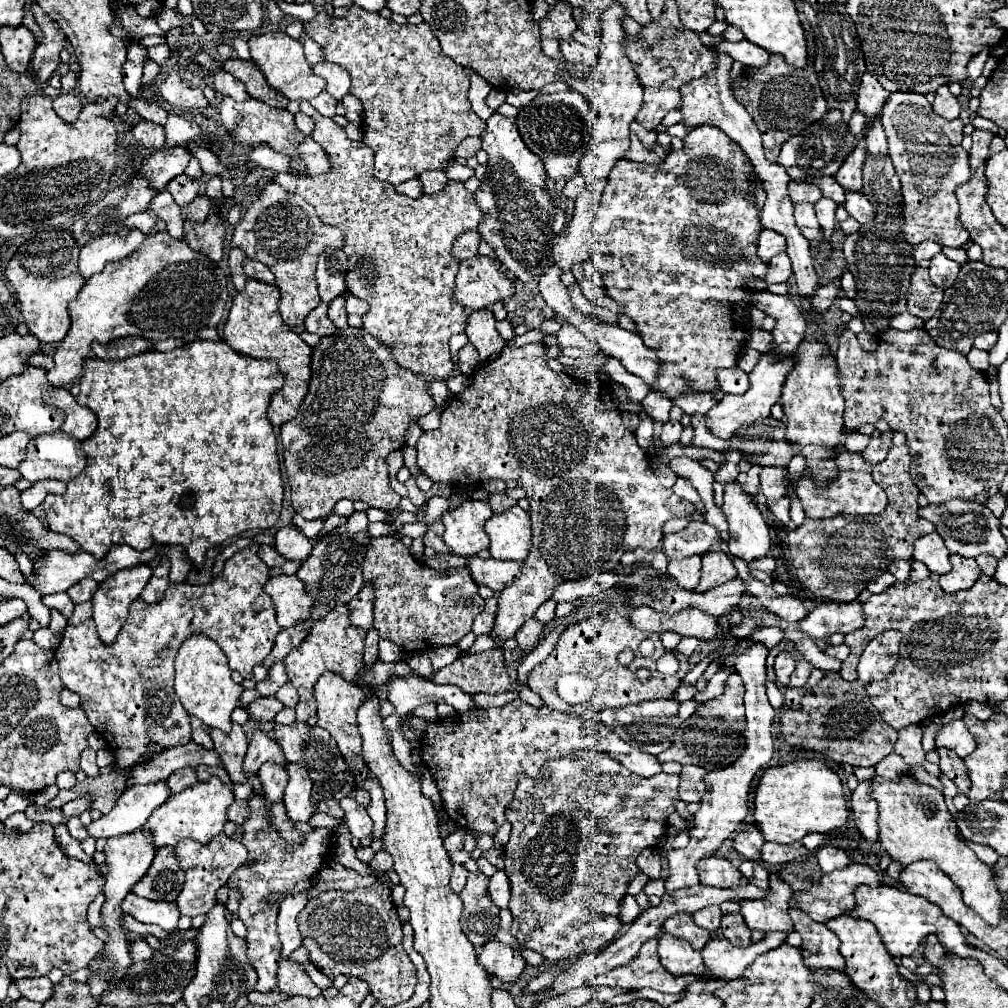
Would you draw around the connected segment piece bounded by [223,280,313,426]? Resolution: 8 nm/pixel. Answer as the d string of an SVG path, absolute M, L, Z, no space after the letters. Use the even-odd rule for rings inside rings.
M249 280L245 290L239 292L233 300L225 330L223 330L223 340L237 350L239 354L251 356L251 358L271 358L279 364L283 376L285 376L285 386L273 396L267 418L271 420L273 426L281 426L291 420L293 414L297 414L297 408L301 406L301 400L305 400L305 392L309 386L309 356L313 352L311 346L307 346L299 334L295 334L287 324L283 324L279 316L279 288L269 286L257 280Z

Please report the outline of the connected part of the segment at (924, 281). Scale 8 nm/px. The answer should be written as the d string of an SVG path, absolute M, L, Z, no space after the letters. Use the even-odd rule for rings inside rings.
M929 276L911 277L910 289L907 294L907 310L909 314L921 318L921 320L929 320L937 308L941 308L943 301L943 290L939 290Z

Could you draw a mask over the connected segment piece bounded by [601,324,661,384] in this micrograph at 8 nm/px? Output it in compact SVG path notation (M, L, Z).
M605 324L605 332L601 332L603 350L609 356L619 358L619 362L635 376L643 378L647 384L657 380L657 372L661 368L655 352L643 344L637 334L631 334L619 326Z

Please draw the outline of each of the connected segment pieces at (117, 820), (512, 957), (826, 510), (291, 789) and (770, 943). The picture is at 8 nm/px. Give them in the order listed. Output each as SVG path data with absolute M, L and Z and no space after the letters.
M151 782L145 786L127 788L109 814L93 820L87 826L87 834L93 838L113 838L121 834L131 834L147 822L151 812L169 798L169 788L165 782Z
M499 940L487 942L479 952L477 962L501 982L515 982L527 966L525 958L517 950L507 944L501 944Z
M841 452L835 456L835 462L839 466L839 476L827 486L827 488L815 488L813 480L809 480L807 474L801 476L797 484L797 498L803 504L807 518L833 518L837 514L857 514L857 508L861 508L861 514L879 514L879 508L887 506L887 496L881 486L877 486L871 478L871 466L863 458L861 452Z
M287 764L285 766L289 772L289 784L285 788L285 806L287 814L293 822L309 822L313 814L317 814L317 806L311 802L311 788L313 782L307 774L307 770L301 764Z
M769 932L763 940L751 944L749 948L735 948L727 940L709 940L709 944L705 946L705 980L709 978L709 974L725 982L741 976L741 972L745 972L745 968L757 956L781 946L785 940L785 932Z

